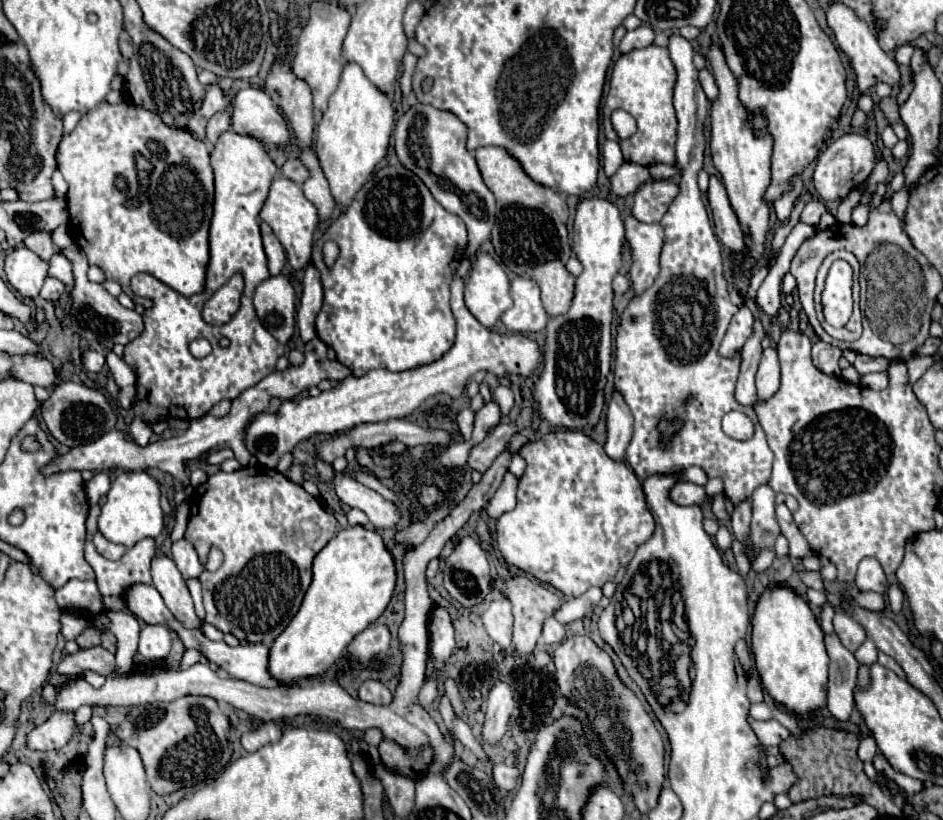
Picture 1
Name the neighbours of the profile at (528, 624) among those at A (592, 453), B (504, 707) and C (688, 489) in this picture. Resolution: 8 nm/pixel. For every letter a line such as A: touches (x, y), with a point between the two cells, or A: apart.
A: touches (546, 584)
B: apart
C: apart

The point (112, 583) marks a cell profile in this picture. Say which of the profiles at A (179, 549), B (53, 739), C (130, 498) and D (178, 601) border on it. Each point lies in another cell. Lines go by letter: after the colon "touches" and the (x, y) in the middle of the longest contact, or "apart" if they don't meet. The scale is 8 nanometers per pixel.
A: apart
B: apart
C: touches (139, 541)
D: touches (149, 568)

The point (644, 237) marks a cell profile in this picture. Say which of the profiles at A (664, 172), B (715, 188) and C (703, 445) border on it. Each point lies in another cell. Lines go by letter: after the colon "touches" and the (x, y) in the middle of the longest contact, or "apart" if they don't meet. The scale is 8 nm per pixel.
A: apart
B: apart
C: touches (658, 261)

